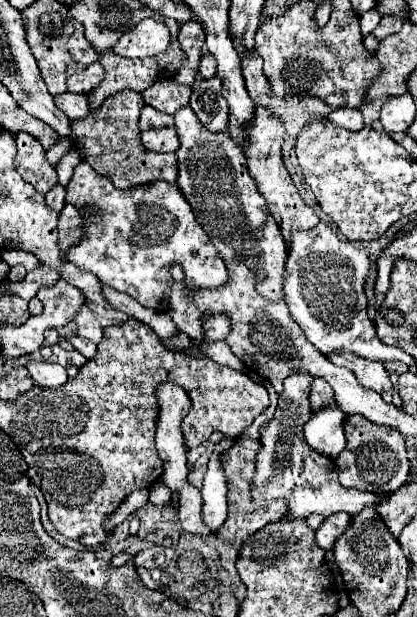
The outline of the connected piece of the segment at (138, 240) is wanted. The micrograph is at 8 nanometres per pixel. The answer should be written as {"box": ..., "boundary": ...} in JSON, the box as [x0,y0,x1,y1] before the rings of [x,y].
{"box":[66,161,228,311],"boundary":[[[80,161],[80,165],[72,173],[72,179],[66,185],[66,201],[84,209],[100,209],[98,217],[86,219],[86,235],[80,245],[68,251],[70,263],[94,273],[104,285],[134,297],[140,305],[148,309],[162,311],[166,307],[168,293],[172,291],[172,277],[168,273],[168,265],[172,261],[178,261],[184,267],[184,285],[188,295],[202,289],[218,289],[220,285],[224,285],[224,281],[228,281],[228,269],[224,265],[224,259],[216,253],[216,247],[196,221],[188,199],[184,197],[184,193],[180,193],[180,187],[176,183],[168,185],[160,181],[160,195],[146,195],[144,189],[116,189],[106,177],[100,177],[100,173],[96,173],[86,161]]]}

